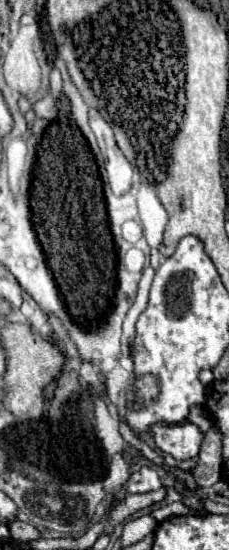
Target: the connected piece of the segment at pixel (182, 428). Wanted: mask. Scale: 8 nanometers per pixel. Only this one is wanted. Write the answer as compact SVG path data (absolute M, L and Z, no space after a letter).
M156 422L150 426L156 446L164 452L174 456L176 460L190 460L196 458L200 452L200 444L204 440L204 432L190 422L184 424L168 424Z

